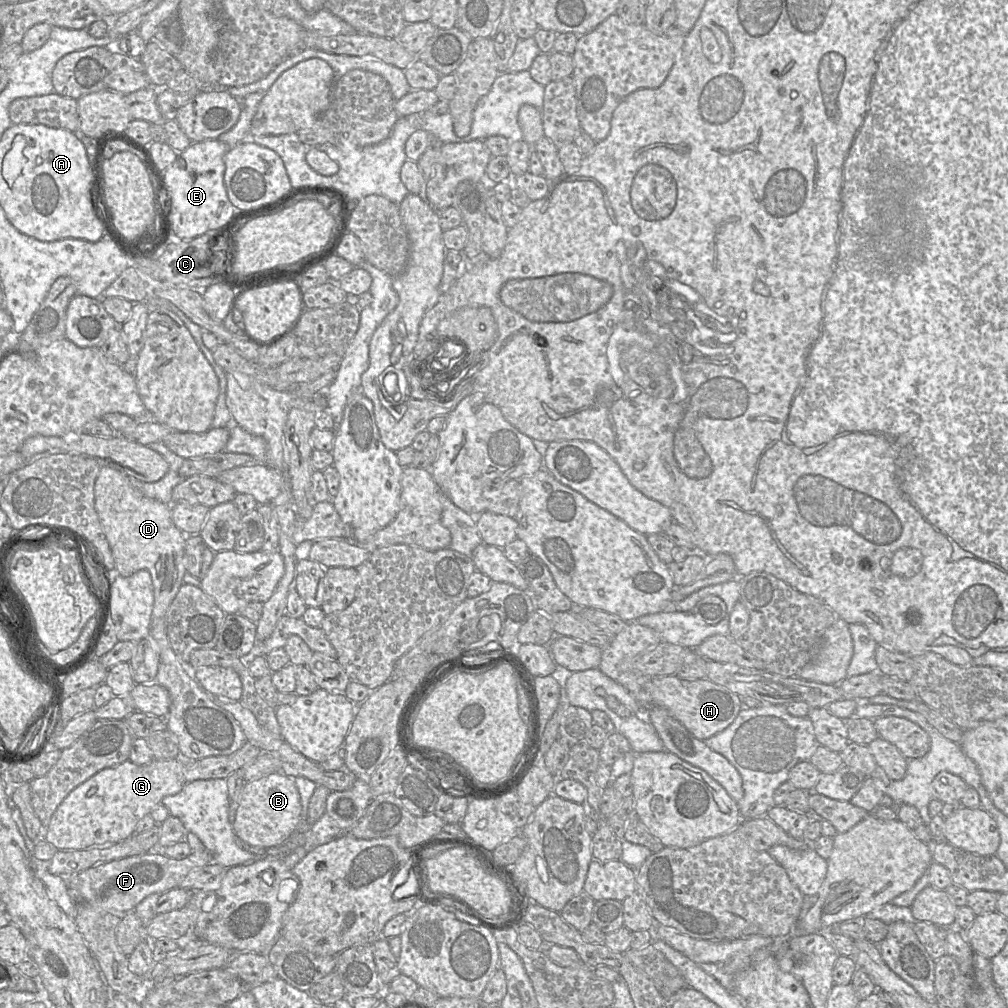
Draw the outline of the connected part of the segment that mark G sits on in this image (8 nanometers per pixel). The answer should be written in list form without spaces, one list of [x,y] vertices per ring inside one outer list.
[[[128,759],[117,766],[104,768],[62,801],[48,826],[43,828],[42,839],[58,850],[83,850],[121,842],[135,834],[139,821],[163,798],[179,793],[185,784],[184,764],[178,759],[154,759],[146,765],[136,765]]]

